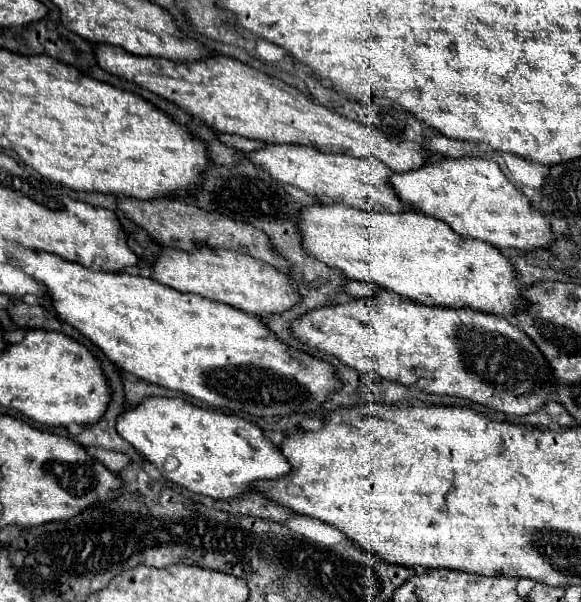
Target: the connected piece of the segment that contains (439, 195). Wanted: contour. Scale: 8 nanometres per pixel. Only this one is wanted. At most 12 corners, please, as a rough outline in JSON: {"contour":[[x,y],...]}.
{"contour":[[494,160],[390,176],[412,210],[496,248],[534,250],[550,222]]}

